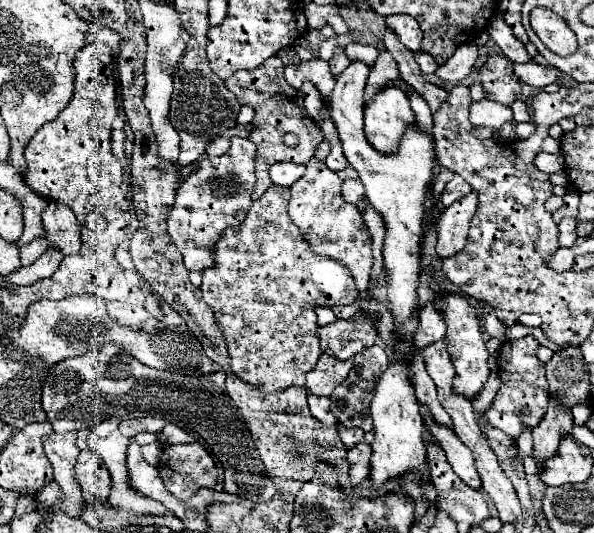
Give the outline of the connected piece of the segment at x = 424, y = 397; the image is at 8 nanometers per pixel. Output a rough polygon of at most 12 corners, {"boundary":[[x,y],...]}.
{"boundary":[[420,353],[412,357],[412,377],[418,401],[442,427],[452,429],[452,419],[436,399]]}

